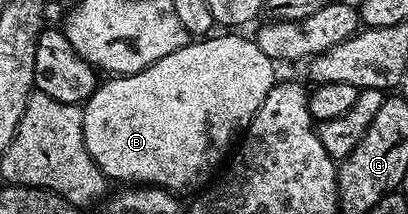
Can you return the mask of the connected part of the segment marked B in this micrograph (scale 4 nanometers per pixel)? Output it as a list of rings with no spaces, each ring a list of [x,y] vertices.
[[[225,31],[222,33],[225,33],[222,37],[209,35],[204,39],[190,40],[183,47],[171,51],[171,55],[163,55],[163,59],[159,59],[154,65],[138,73],[110,76],[105,79],[109,81],[102,80],[98,84],[96,91],[89,96],[89,100],[84,102],[82,123],[86,149],[90,152],[91,159],[100,167],[103,175],[110,182],[125,181],[121,183],[129,187],[156,187],[168,189],[174,195],[182,195],[181,193],[189,193],[192,189],[202,188],[201,190],[204,190],[214,180],[213,172],[217,168],[220,170],[223,162],[230,156],[231,146],[234,144],[233,133],[238,132],[237,134],[240,134],[242,131],[248,130],[251,119],[257,114],[263,99],[267,99],[267,95],[273,90],[273,86],[279,77],[279,74],[273,70],[273,65],[275,66],[274,58],[263,51],[259,51],[256,40],[252,36],[240,37],[237,34],[240,32],[237,31]]]

